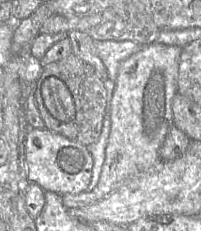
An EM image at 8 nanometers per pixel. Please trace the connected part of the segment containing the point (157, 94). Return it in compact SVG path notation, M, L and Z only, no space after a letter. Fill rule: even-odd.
M152 43L124 60L118 70L111 99L111 127L98 184L91 191L62 195L67 209L89 206L116 189L129 176L146 171L160 159L159 150L173 126L172 100L182 48Z

